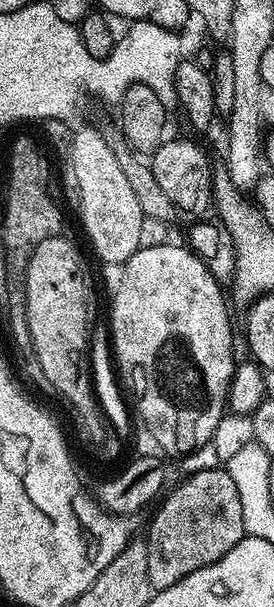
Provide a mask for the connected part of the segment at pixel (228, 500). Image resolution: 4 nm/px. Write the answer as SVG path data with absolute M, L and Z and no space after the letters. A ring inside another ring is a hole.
M223 467L204 468L194 473L182 488L165 500L148 524L146 570L150 574L150 586L154 590L174 586L174 582L186 578L186 574L194 574L194 570L218 562L218 558L225 556L244 537L241 499L227 470Z

